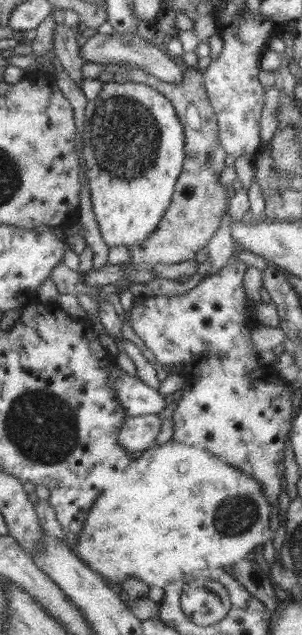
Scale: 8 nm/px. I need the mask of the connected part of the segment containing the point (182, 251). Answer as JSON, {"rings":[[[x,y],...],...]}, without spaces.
{"rings":[[[132,68],[126,74],[129,82],[143,83],[166,96],[173,104],[184,129],[185,161],[183,171],[177,178],[171,203],[150,237],[128,247],[131,263],[135,267],[152,271],[157,263],[181,263],[195,259],[197,251],[209,243],[221,225],[226,203],[232,195],[230,187],[219,183],[219,176],[226,168],[224,161],[227,153],[218,138],[217,118],[205,91],[201,71],[196,69],[183,73],[181,84],[162,82],[141,69]]]}

